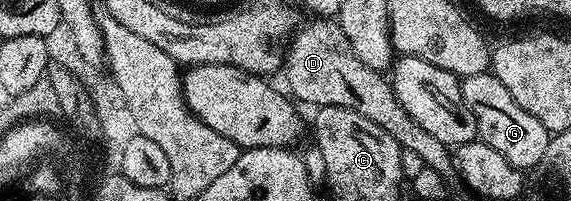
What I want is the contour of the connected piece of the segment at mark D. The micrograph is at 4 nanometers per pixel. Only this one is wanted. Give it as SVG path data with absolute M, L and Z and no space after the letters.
M318 17L310 22L314 23L303 22L295 30L284 51L284 72L286 83L290 86L289 94L299 104L314 103L315 108L352 109L360 113L360 117L368 117L368 121L380 125L384 133L392 133L402 149L413 149L415 153L420 153L420 157L424 157L424 165L436 169L447 185L453 184L453 179L457 180L459 174L451 148L436 141L432 133L416 125L416 121L404 113L404 105L396 101L389 78L381 71L368 69L368 65L364 65L364 61L352 53L348 37L344 37L344 29L340 29L337 21L330 17Z

